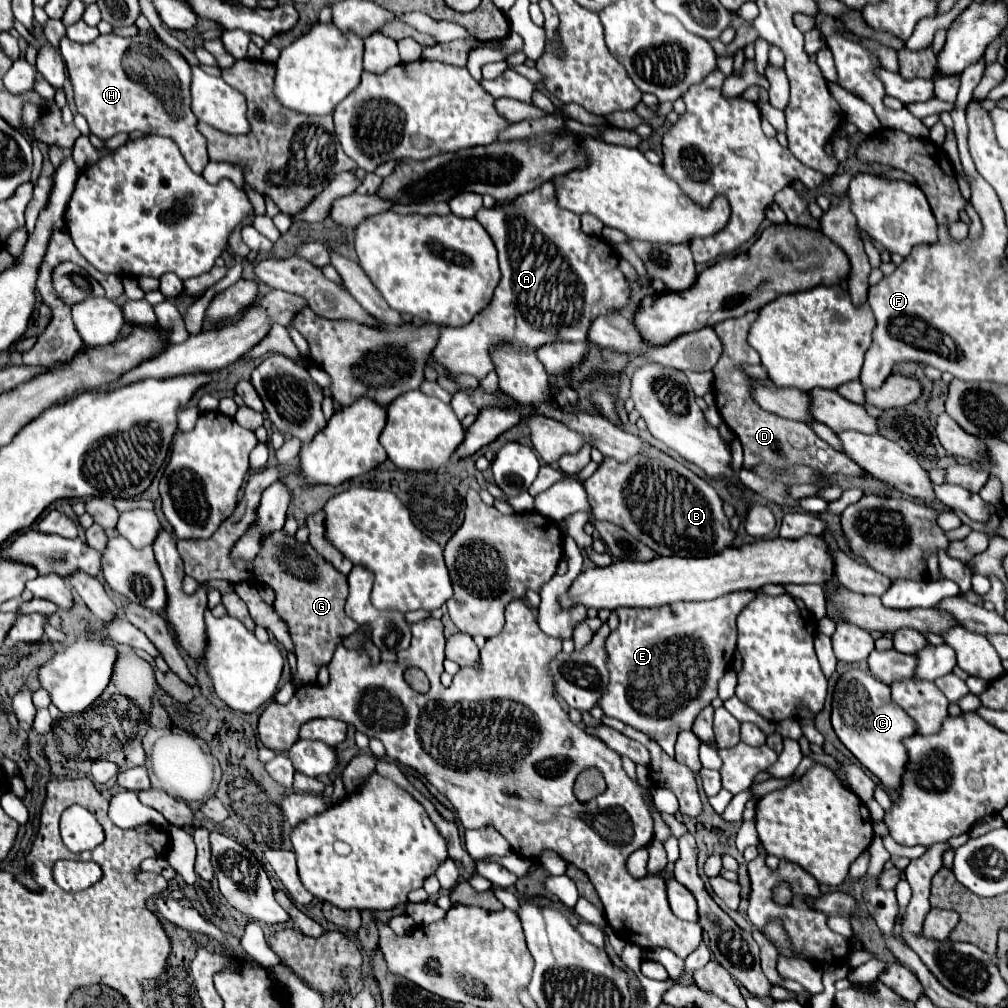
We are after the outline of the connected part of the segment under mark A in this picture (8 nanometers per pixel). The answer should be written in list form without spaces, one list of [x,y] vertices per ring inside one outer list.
[[[538,186],[532,192],[518,196],[510,204],[482,208],[476,214],[476,220],[486,228],[498,250],[502,280],[496,286],[494,298],[488,304],[488,308],[482,314],[474,316],[470,324],[462,328],[446,326],[440,330],[440,338],[432,356],[448,372],[454,372],[456,376],[470,374],[482,380],[490,370],[494,370],[494,364],[490,360],[490,348],[498,344],[512,344],[536,350],[550,342],[586,340],[588,326],[598,314],[606,314],[610,310],[620,310],[622,306],[626,306],[630,286],[624,274],[618,270],[618,254],[614,252],[614,256],[610,256],[612,248],[604,238],[586,236],[580,230],[580,216],[574,216],[574,212],[558,208],[554,186]]]

